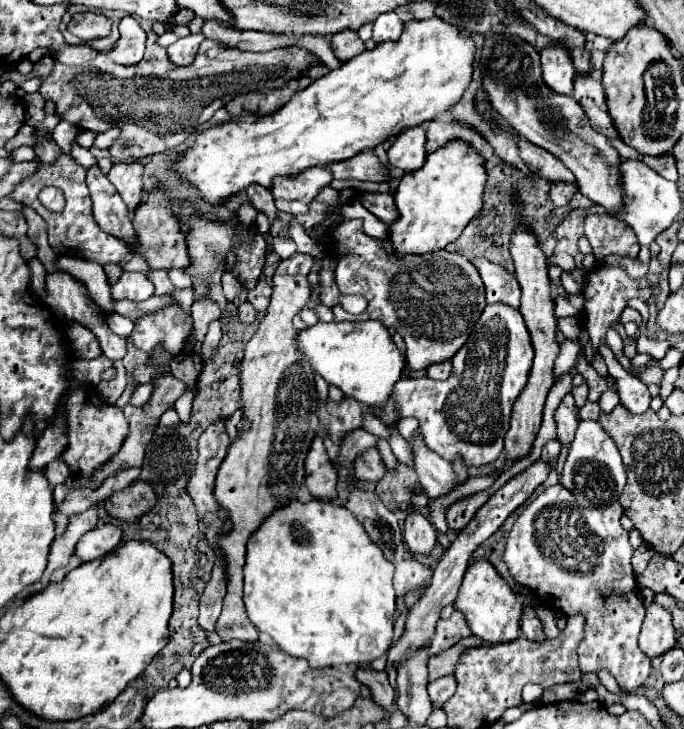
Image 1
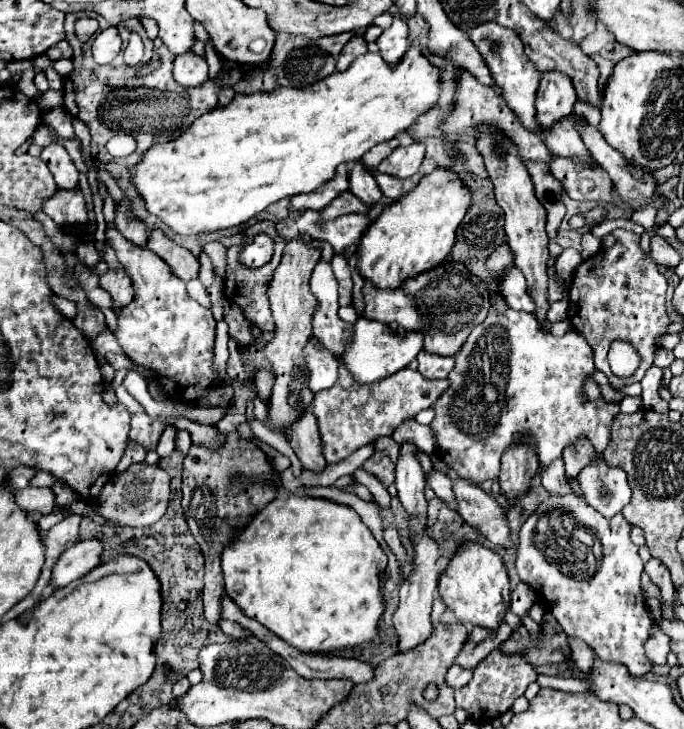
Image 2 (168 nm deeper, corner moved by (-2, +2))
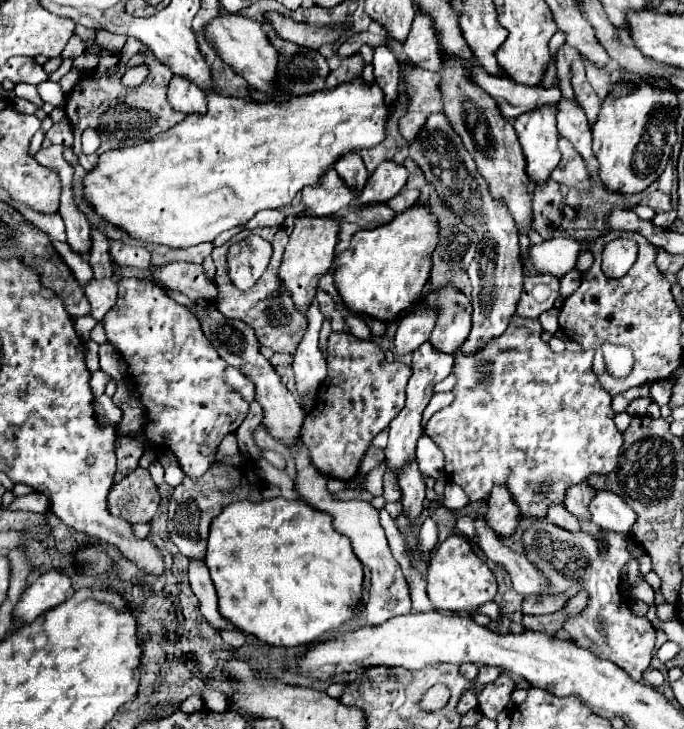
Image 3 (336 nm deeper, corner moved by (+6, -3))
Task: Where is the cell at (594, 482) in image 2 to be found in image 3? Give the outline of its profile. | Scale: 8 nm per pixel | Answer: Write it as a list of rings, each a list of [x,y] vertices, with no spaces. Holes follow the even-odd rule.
[[[596,492],[596,498],[590,502],[592,522],[596,522],[602,530],[628,534],[636,522],[636,512],[614,492]]]

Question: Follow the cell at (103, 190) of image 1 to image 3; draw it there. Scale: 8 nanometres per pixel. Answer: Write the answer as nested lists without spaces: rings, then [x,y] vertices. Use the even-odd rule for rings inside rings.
[[[122,278],[118,282],[118,300],[104,316],[104,330],[108,342],[126,360],[128,376],[132,378],[146,408],[148,422],[144,426],[144,434],[150,446],[170,450],[178,458],[178,464],[186,476],[200,478],[214,464],[214,454],[222,438],[234,434],[248,414],[248,402],[238,390],[224,382],[224,370],[228,364],[202,336],[196,316],[188,308],[176,304],[162,288],[146,280]]]

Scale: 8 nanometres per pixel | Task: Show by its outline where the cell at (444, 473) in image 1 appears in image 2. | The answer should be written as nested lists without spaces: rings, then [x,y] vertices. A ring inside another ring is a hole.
[[[464,477],[454,479],[452,491],[458,503],[458,513],[466,519],[466,523],[478,527],[494,545],[512,547],[506,511],[486,491]]]

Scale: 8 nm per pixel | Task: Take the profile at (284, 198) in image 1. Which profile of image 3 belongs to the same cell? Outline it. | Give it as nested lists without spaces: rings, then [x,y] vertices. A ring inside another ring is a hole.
[[[334,168],[324,174],[320,184],[302,190],[302,202],[316,216],[334,216],[352,206],[354,198],[356,190],[348,188]]]

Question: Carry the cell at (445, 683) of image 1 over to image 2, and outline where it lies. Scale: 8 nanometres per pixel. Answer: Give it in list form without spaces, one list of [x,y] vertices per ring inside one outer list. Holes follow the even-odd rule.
[[[452,665],[448,669],[448,673],[446,673],[446,683],[450,687],[454,687],[454,689],[460,689],[460,687],[464,687],[470,681],[470,675],[472,675],[470,669],[462,669],[458,665]]]

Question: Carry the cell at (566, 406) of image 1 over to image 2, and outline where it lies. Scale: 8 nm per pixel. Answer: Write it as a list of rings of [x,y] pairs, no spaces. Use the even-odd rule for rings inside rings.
[[[582,437],[574,445],[568,445],[566,451],[562,451],[562,459],[566,463],[566,475],[568,477],[578,477],[578,471],[594,457],[594,447],[592,443]]]

